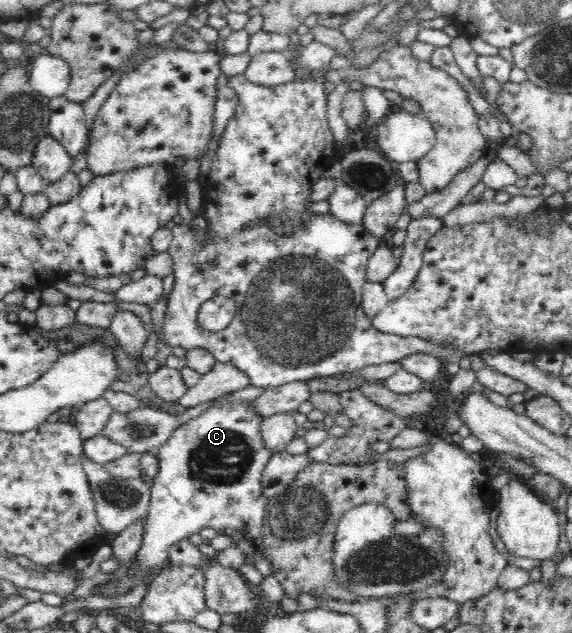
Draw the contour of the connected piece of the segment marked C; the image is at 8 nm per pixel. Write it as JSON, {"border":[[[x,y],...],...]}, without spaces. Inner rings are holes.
{"border":[[[225,401],[205,409],[203,414],[191,418],[171,434],[168,442],[154,452],[160,470],[150,485],[151,504],[137,561],[125,576],[101,584],[104,589],[95,595],[116,597],[128,593],[134,586],[147,585],[145,574],[140,571],[169,562],[171,545],[198,533],[201,528],[215,528],[218,533],[230,536],[247,557],[247,565],[253,564],[255,554],[264,548],[261,528],[265,506],[270,500],[263,495],[261,478],[273,456],[261,437],[262,421],[251,402]]]}

